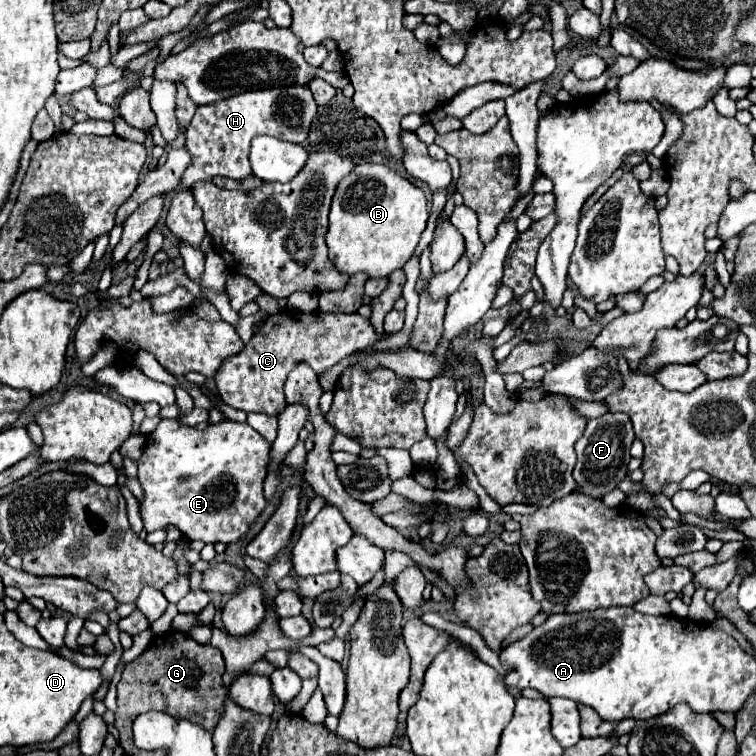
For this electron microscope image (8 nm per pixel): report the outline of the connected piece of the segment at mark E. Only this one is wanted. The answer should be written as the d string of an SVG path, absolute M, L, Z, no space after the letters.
M162 420L158 428L148 434L146 448L138 460L138 480L144 490L140 502L140 516L146 532L158 528L176 526L190 540L202 542L236 542L254 522L254 518L264 510L266 498L262 494L262 484L266 478L270 442L248 424L234 420L222 420L218 424L208 424L204 430L182 426L176 420Z

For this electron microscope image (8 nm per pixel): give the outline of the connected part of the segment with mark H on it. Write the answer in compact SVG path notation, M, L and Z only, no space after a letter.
M308 86L266 88L226 98L218 104L198 106L188 130L186 148L192 154L192 164L182 176L184 188L190 188L198 180L212 180L212 176L246 178L250 176L248 150L250 140L258 134L270 134L294 144L302 144L308 138L312 118L316 116L316 102Z

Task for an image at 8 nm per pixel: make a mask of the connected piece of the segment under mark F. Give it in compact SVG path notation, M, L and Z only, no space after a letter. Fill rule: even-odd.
M608 412L604 416L592 418L586 426L584 436L576 442L576 454L578 462L574 468L574 480L580 484L582 492L592 498L602 498L604 494L612 492L620 480L628 474L628 460L630 456L630 444L634 440L634 430L628 414L622 412Z

